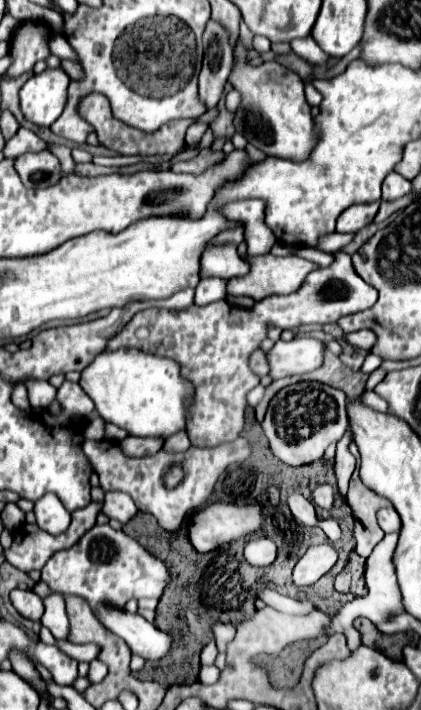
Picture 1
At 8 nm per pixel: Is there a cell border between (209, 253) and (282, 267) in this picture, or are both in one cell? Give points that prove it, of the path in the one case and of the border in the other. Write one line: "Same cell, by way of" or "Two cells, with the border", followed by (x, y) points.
Two cells, with the border (227, 281), (231, 280), (232, 278), (237, 278), (238, 276), (244, 276), (244, 274), (248, 273), (249, 264), (246, 264), (246, 261), (244, 259)

